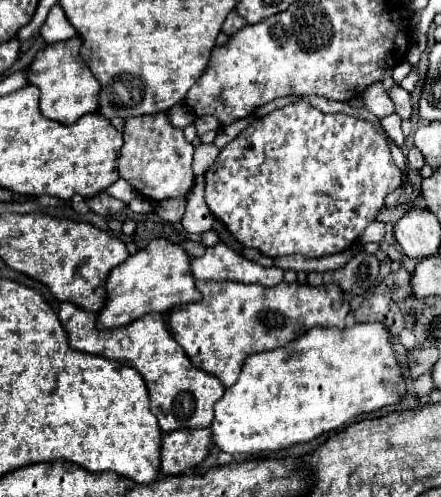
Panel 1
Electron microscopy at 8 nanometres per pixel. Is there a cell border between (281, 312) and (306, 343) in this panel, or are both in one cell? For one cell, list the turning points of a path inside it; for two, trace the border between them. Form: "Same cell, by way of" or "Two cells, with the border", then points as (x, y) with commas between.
Two cells, with the border (248, 358), (253, 354), (286, 346), (297, 336), (303, 334), (303, 332), (316, 327), (335, 327), (344, 330), (348, 325)

